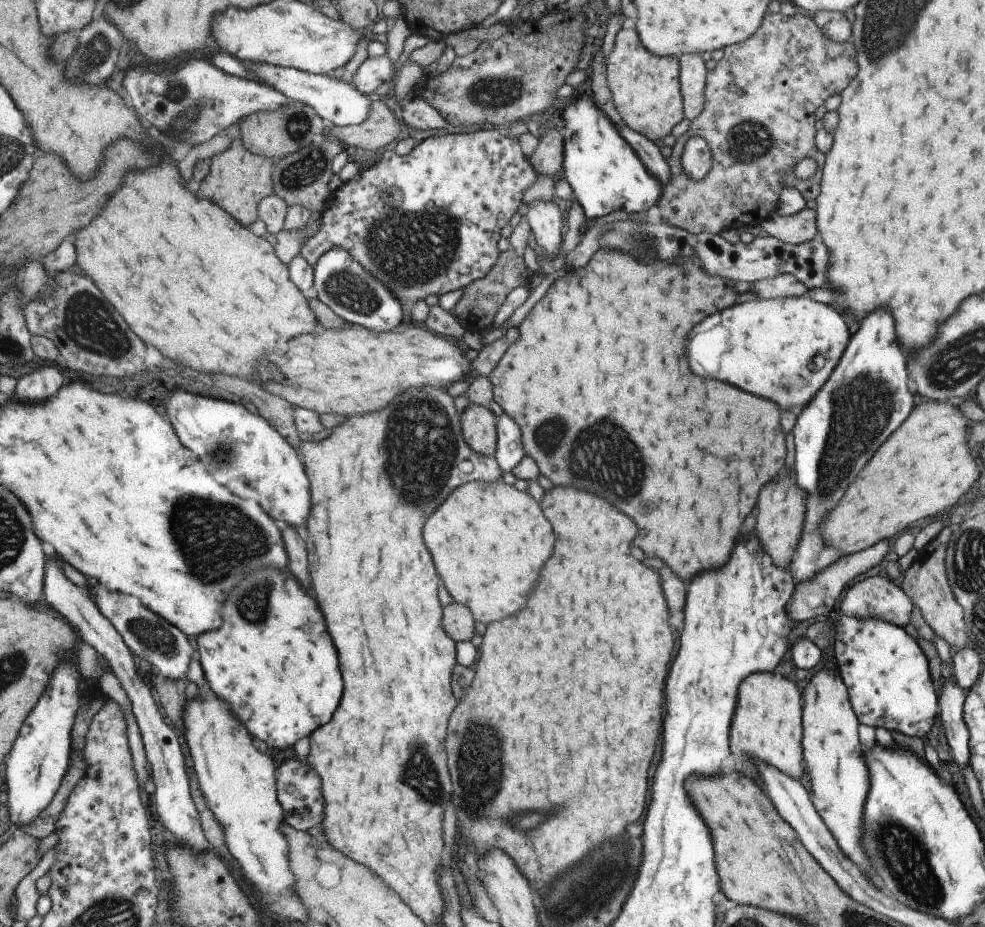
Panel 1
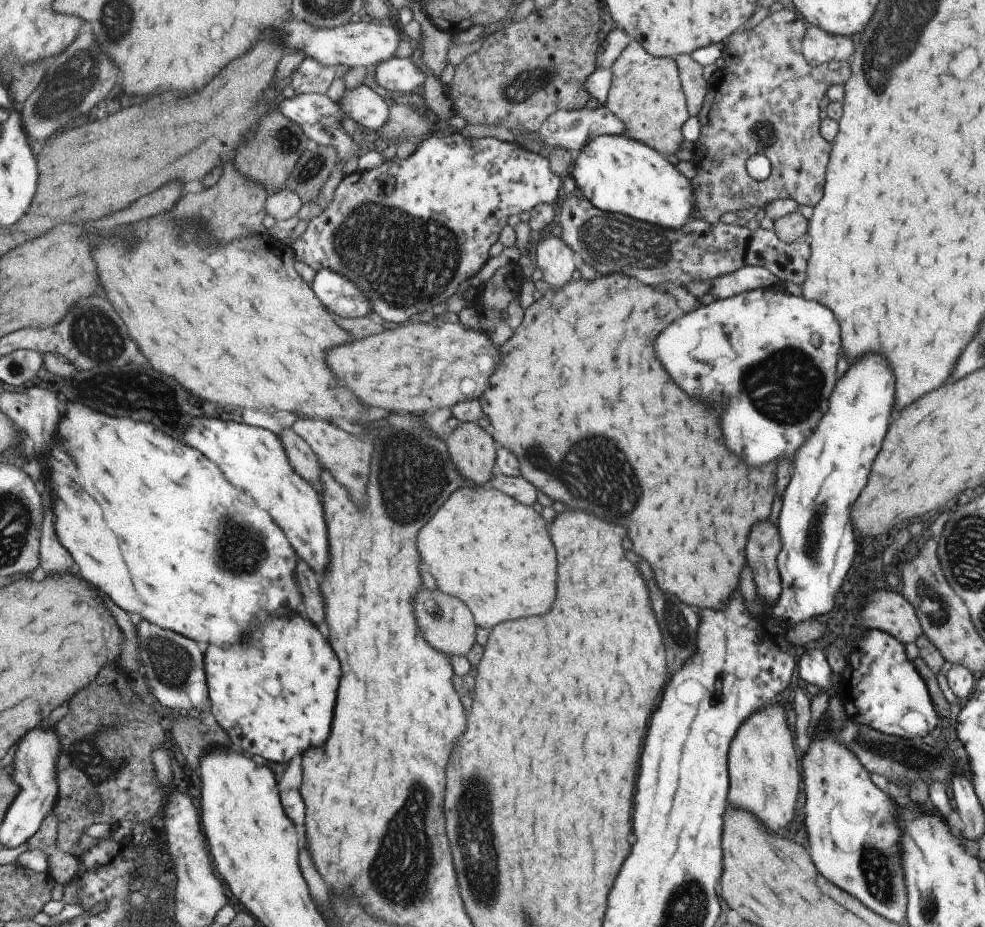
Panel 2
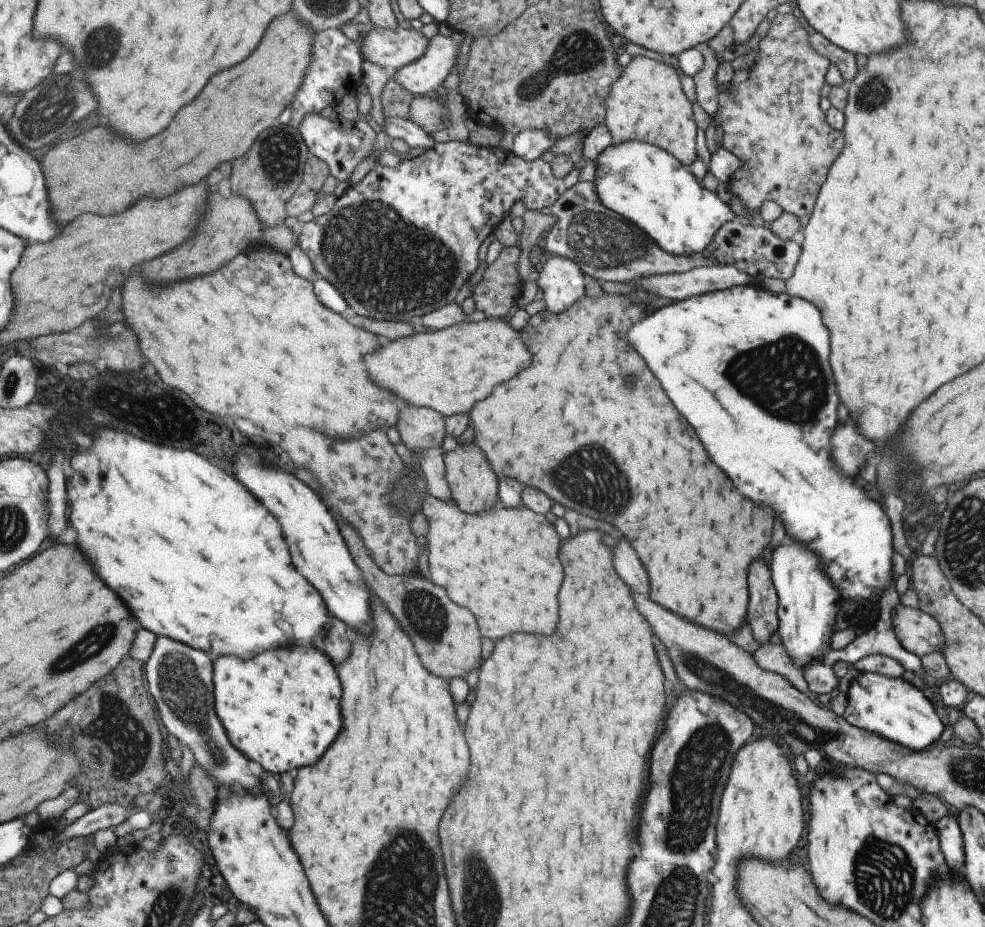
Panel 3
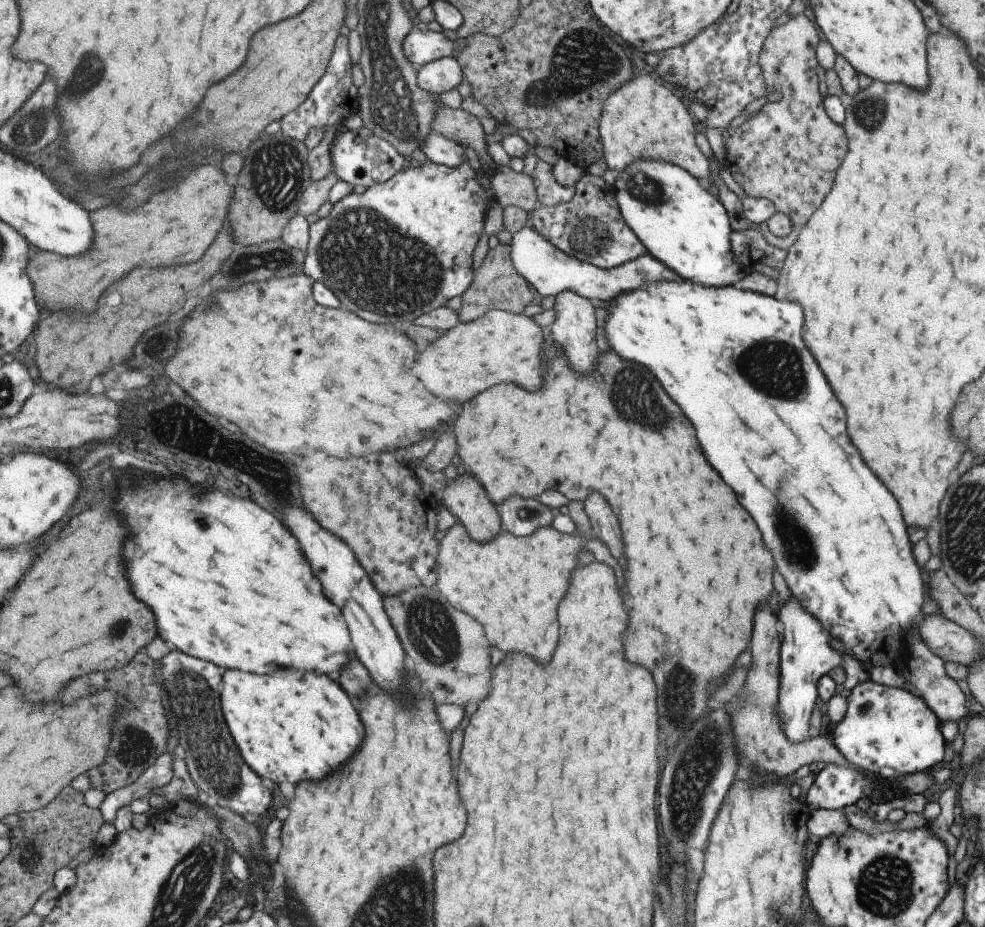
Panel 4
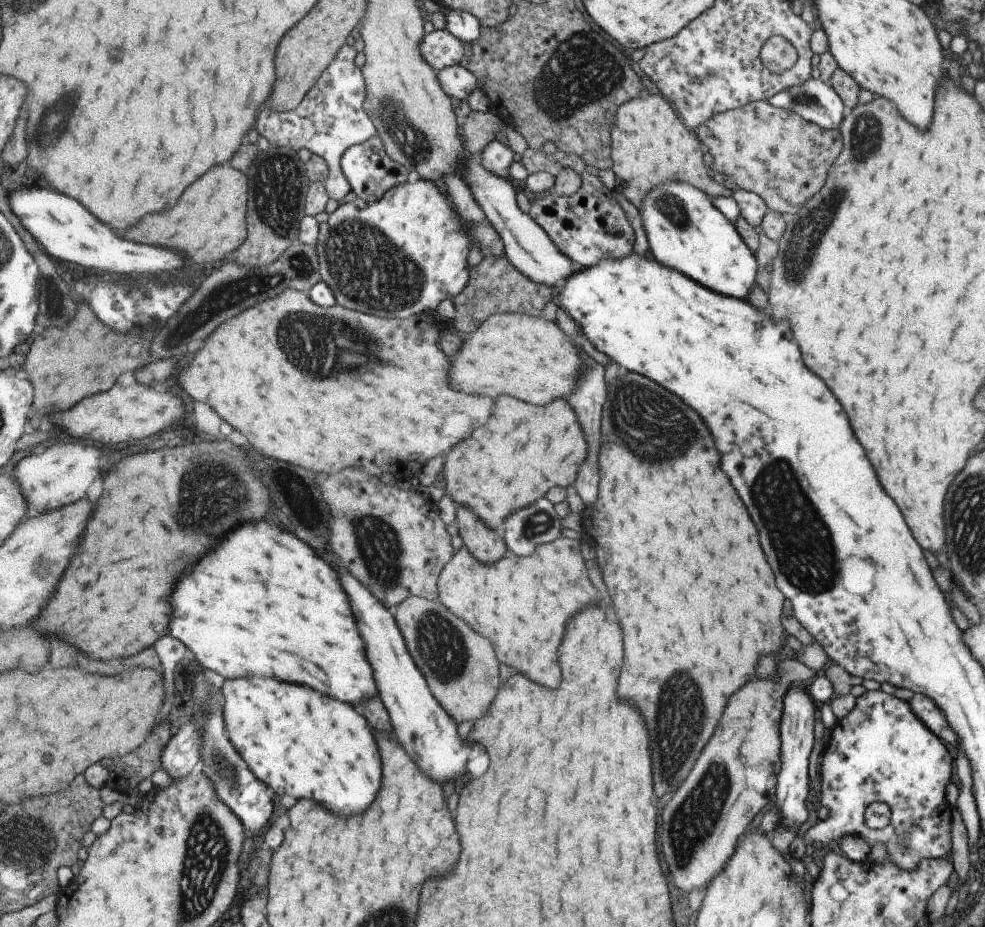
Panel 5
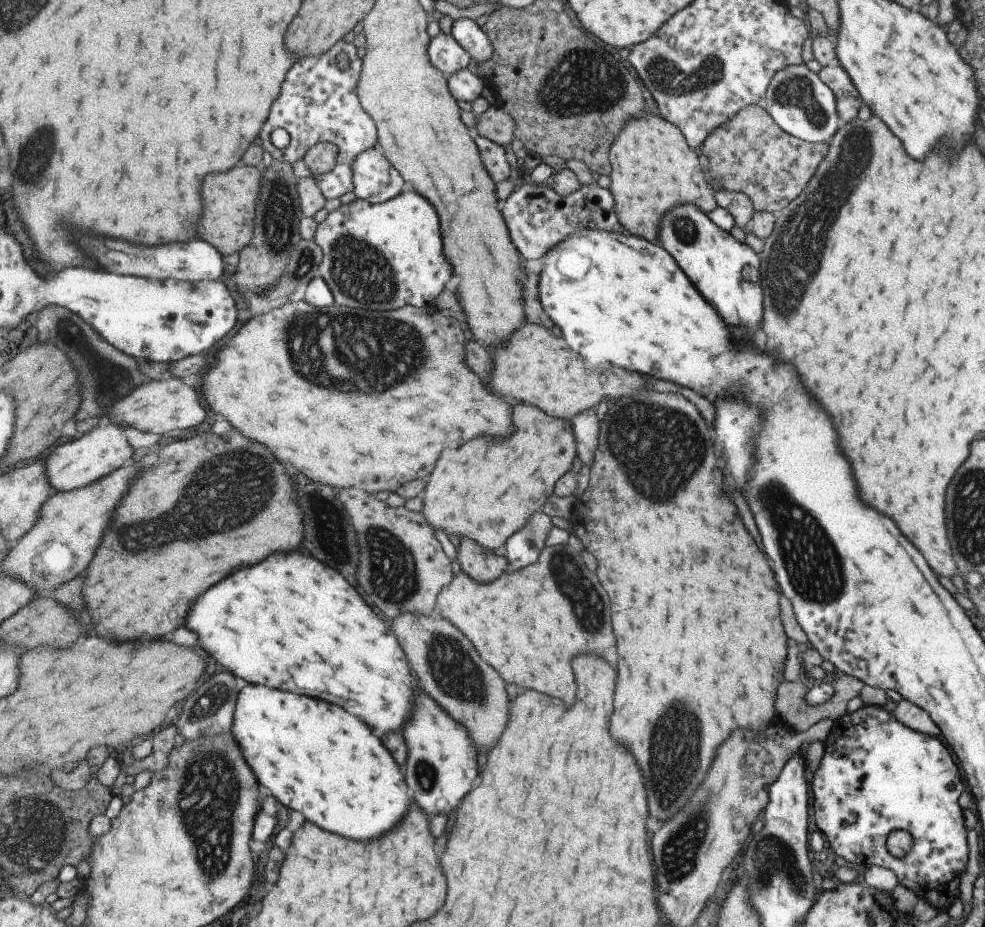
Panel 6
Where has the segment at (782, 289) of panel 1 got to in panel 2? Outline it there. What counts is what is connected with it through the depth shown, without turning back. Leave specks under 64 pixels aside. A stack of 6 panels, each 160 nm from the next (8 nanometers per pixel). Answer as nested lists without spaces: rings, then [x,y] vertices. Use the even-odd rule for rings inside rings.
[[[741,267],[726,276],[712,279],[713,285],[708,293],[719,299],[735,296],[736,294],[763,290],[781,282],[774,274],[763,267]]]

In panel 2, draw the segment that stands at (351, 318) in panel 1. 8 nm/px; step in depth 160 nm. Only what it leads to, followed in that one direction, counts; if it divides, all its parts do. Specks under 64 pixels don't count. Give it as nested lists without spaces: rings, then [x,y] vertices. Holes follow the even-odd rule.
[[[320,268],[309,284],[317,300],[333,315],[368,317],[372,312],[368,296],[345,275]]]

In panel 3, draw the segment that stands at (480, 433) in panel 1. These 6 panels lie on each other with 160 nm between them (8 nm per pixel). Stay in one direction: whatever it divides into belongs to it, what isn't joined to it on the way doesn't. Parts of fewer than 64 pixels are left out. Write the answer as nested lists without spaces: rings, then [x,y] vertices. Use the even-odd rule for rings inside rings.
[[[473,442],[457,443],[453,450],[444,454],[444,472],[451,492],[451,502],[455,503],[460,511],[474,515],[490,509],[498,500],[498,478],[485,460],[485,456],[481,454],[480,448]]]

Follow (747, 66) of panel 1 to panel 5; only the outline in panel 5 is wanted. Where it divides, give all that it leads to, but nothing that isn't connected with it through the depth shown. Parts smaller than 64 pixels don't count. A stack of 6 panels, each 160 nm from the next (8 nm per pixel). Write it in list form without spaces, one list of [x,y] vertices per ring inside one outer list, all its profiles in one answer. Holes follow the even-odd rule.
[[[781,35],[770,36],[763,43],[758,55],[762,65],[775,73],[782,73],[790,69],[798,57],[791,41],[784,39]],[[755,101],[740,109],[731,109],[707,119],[695,130],[699,142],[712,156],[711,173],[728,176],[740,189],[754,192],[768,207],[781,216],[795,216],[798,208],[810,199],[825,182],[827,171],[842,147],[840,130],[824,129],[806,121],[792,110],[771,106],[767,101]]]

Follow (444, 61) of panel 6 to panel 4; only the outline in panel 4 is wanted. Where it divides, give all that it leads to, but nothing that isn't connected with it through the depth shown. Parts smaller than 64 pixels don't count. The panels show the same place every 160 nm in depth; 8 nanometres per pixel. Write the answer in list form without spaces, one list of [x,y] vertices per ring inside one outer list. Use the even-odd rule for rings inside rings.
[[[412,27],[402,38],[402,55],[416,68],[437,60],[439,57],[454,56],[457,46],[445,38],[442,32],[419,30]]]

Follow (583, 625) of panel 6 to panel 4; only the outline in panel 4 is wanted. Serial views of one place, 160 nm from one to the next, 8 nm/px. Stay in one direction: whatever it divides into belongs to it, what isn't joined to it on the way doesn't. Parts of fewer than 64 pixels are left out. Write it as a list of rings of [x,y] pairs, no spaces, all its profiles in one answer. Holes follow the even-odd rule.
[[[456,522],[449,527],[442,538],[438,540],[438,549],[436,550],[436,581],[434,588],[445,600],[475,618],[487,636],[487,642],[497,646],[499,650],[505,652],[525,652],[537,662],[547,662],[555,650],[557,642],[557,618],[555,610],[557,604],[565,592],[567,586],[567,576],[569,570],[577,565],[578,550],[586,549],[597,562],[603,562],[613,569],[615,574],[616,586],[621,588],[624,584],[622,569],[616,560],[610,555],[606,545],[599,539],[584,540],[581,535],[559,533],[551,527],[541,527],[531,534],[522,537],[514,537],[513,534],[501,528],[490,541],[474,541],[464,529],[464,526]]]

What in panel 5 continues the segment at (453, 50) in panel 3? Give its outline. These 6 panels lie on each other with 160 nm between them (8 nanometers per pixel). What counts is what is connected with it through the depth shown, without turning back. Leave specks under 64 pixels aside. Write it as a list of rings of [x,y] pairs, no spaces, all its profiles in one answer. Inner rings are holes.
[[[456,64],[436,71],[436,79],[444,93],[451,98],[464,100],[471,90],[477,88],[475,77],[464,64]]]

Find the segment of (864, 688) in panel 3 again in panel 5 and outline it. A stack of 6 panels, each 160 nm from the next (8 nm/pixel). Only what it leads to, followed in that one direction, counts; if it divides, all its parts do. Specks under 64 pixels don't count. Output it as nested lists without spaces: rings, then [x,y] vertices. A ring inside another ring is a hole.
[[[881,689],[865,691],[855,697],[853,710],[836,720],[830,728],[829,742],[825,744],[821,752],[819,776],[821,806],[831,810],[826,819],[815,823],[801,836],[803,842],[835,842],[845,834],[859,834],[865,838],[869,847],[875,842],[883,844],[883,828],[871,830],[865,825],[863,810],[871,802],[884,802],[890,810],[890,821],[885,828],[893,828],[884,850],[885,857],[889,857],[892,863],[899,868],[914,869],[921,859],[940,859],[950,857],[950,809],[945,801],[945,782],[951,776],[951,758],[947,748],[941,744],[941,740],[929,732],[910,709],[907,701],[902,701]]]

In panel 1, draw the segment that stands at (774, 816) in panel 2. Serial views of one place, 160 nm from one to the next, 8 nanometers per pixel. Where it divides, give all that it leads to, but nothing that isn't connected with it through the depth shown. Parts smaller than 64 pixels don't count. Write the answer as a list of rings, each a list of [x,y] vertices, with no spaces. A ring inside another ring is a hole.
[[[775,670],[755,672],[739,684],[735,700],[737,706],[729,724],[729,750],[739,772],[757,780],[751,762],[743,760],[747,758],[745,752],[749,752],[787,776],[801,776],[801,696],[795,684]]]

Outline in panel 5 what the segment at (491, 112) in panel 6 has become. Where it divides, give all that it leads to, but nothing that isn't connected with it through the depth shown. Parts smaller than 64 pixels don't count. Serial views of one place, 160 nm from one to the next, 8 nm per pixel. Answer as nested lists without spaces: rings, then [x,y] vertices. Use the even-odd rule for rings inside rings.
[[[470,111],[458,124],[458,133],[464,150],[469,155],[479,153],[495,138],[495,133],[504,132],[505,125],[491,112]]]

